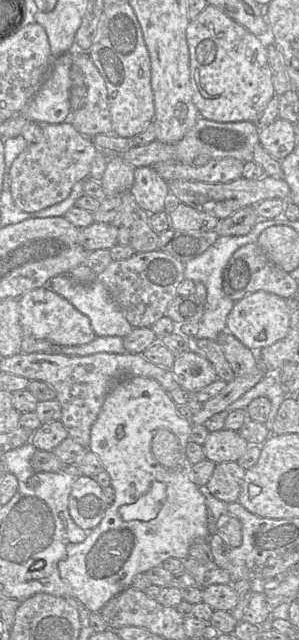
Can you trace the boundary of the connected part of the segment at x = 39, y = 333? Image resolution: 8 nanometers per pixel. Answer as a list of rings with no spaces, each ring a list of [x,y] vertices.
[[[49,286],[33,289],[18,299],[23,337],[46,340],[58,346],[76,346],[91,342],[96,334],[90,319]]]

